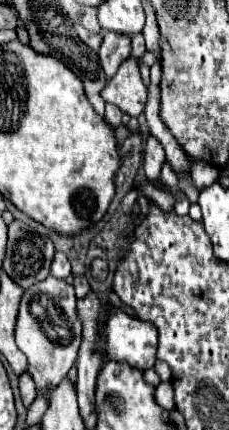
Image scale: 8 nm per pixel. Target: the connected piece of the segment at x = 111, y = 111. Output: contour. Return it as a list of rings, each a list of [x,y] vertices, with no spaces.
[[[106,103],[105,117],[107,117],[107,123],[111,123],[113,127],[117,127],[117,125],[121,125],[121,117],[123,117],[123,113],[121,113],[121,110],[117,106]]]

